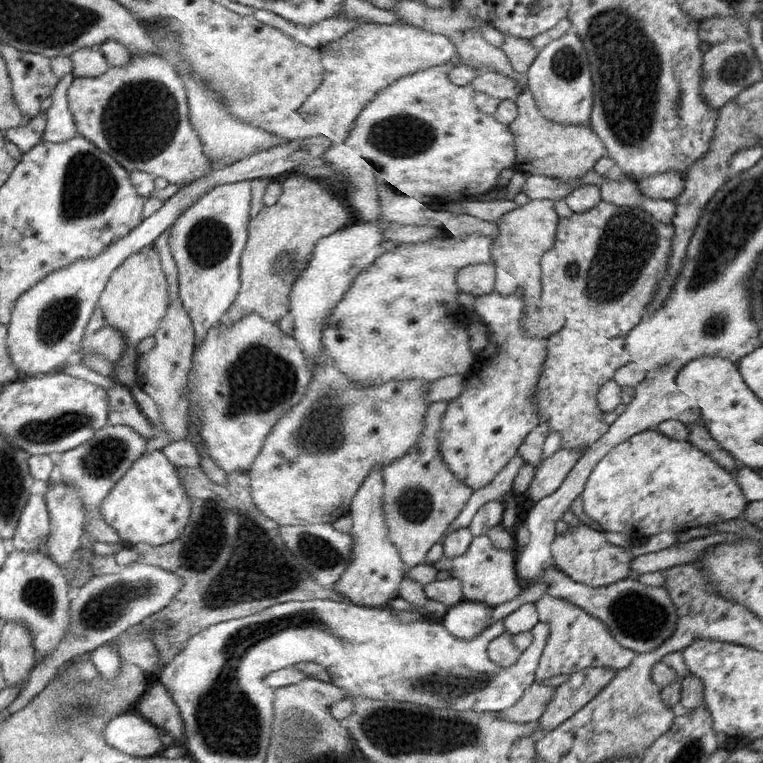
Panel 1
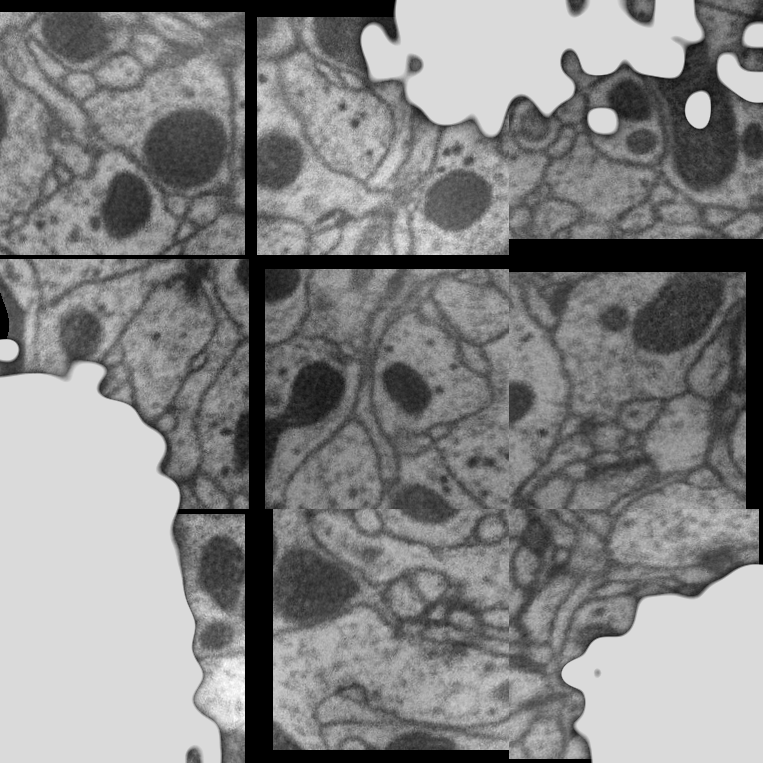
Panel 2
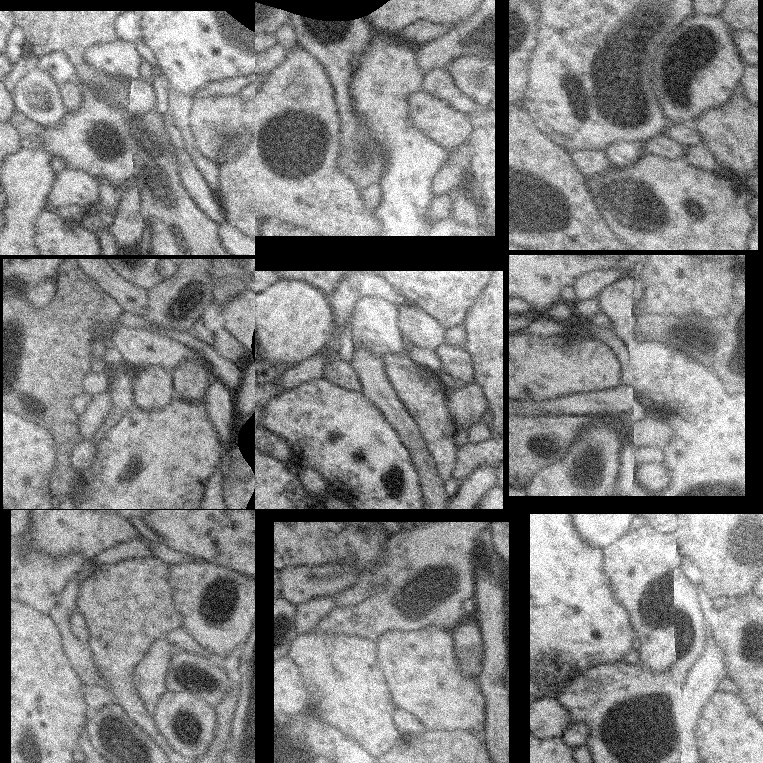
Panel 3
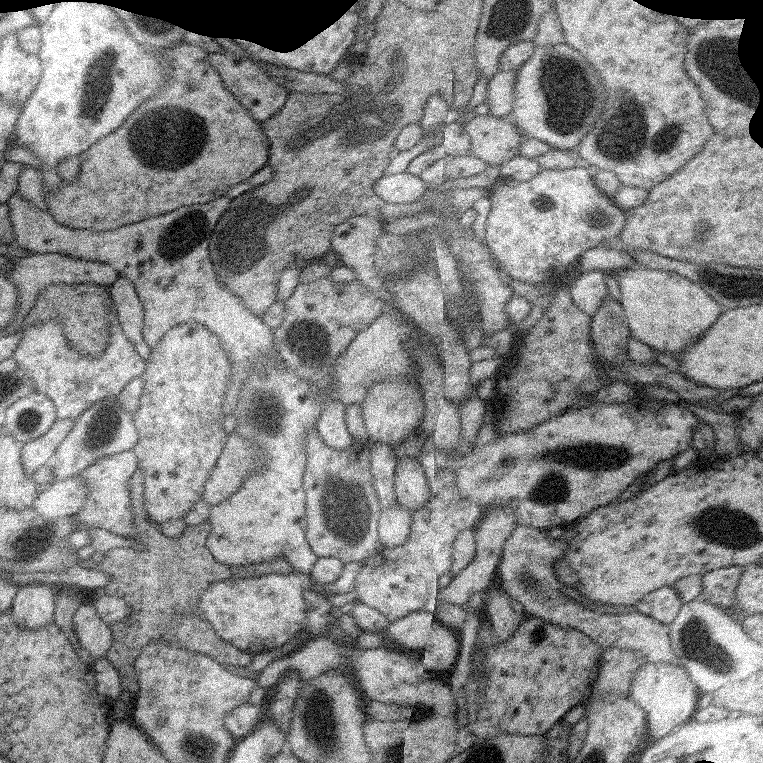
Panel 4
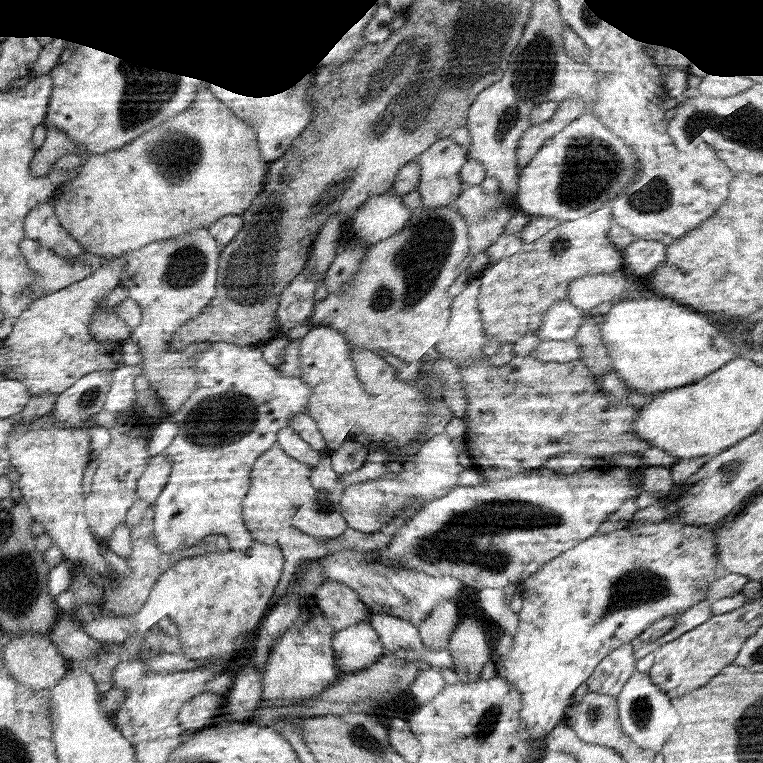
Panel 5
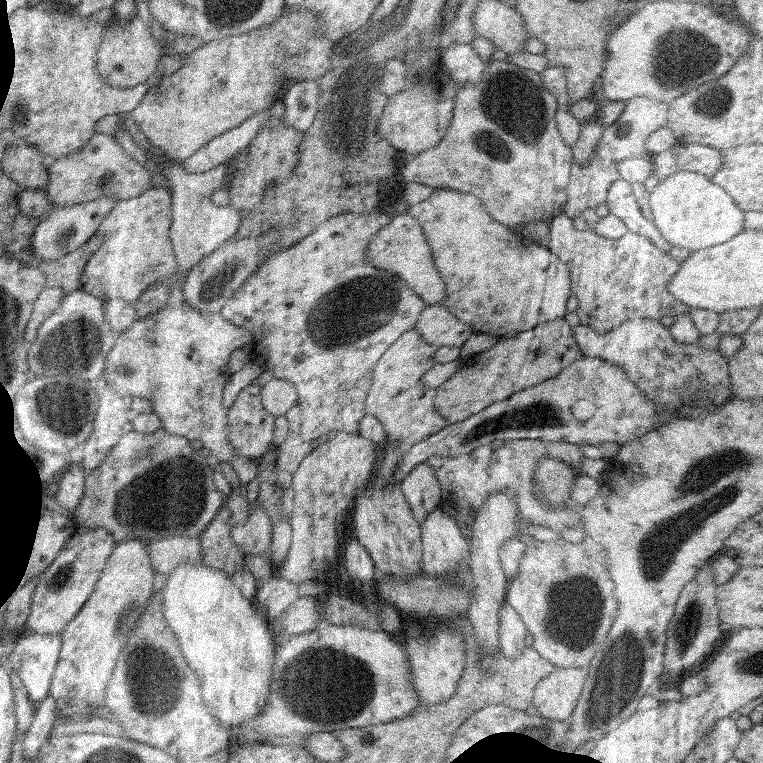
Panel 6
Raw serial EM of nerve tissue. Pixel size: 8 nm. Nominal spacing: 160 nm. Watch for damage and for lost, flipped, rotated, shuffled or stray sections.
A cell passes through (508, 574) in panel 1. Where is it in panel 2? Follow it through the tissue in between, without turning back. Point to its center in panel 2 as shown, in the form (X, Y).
(506, 574)

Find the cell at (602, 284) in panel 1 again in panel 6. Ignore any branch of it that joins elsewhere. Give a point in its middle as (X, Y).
(589, 186)

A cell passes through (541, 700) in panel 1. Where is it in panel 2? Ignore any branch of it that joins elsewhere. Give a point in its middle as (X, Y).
(509, 731)

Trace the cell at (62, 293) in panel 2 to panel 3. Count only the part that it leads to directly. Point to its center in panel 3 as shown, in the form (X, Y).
(217, 530)

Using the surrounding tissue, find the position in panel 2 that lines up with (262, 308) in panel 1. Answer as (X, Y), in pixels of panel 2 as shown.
(324, 339)

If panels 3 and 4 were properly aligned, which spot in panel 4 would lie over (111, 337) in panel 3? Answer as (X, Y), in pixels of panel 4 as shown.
(80, 543)

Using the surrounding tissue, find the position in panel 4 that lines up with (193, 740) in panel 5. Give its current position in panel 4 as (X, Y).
(226, 743)

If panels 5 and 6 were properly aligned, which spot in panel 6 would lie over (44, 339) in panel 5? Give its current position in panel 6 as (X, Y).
(127, 251)

